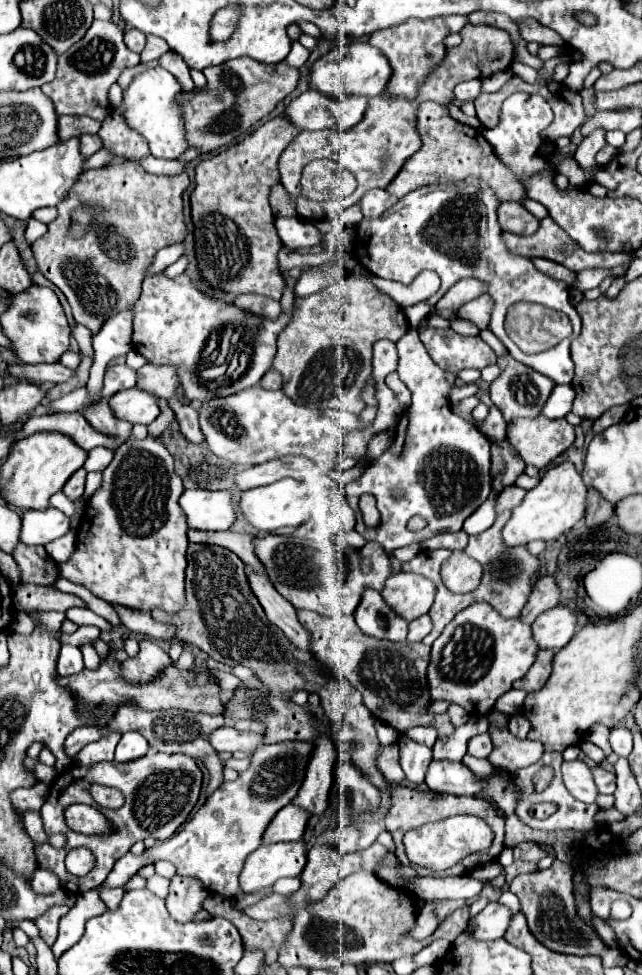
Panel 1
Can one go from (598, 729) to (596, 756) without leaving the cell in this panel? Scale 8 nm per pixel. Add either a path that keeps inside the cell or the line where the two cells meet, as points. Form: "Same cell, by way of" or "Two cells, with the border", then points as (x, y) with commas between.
Two cells, with the border (586, 739), (589, 742), (592, 742), (592, 744), (599, 746), (604, 751), (606, 758)

